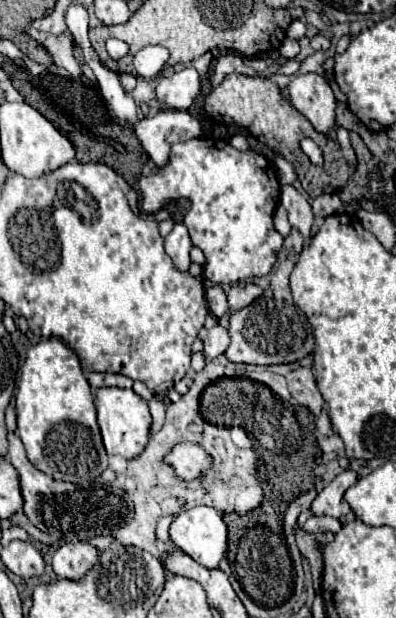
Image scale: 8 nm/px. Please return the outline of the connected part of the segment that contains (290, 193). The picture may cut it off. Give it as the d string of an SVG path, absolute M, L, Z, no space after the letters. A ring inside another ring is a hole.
M282 185L280 204L287 210L291 226L302 233L305 243L311 238L311 228L315 221L311 204L292 185Z

